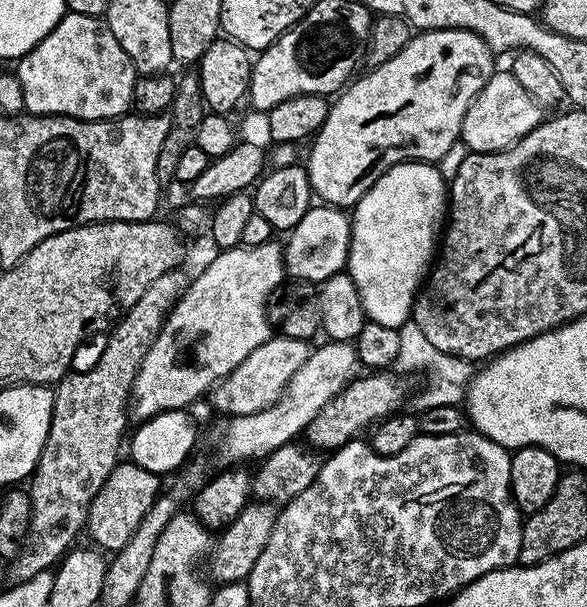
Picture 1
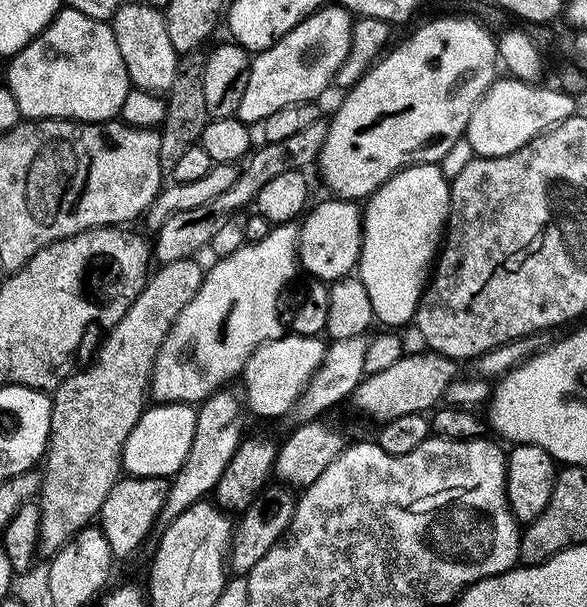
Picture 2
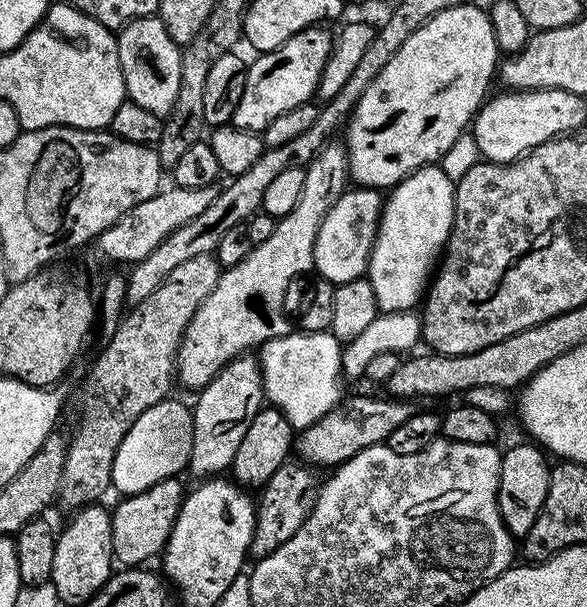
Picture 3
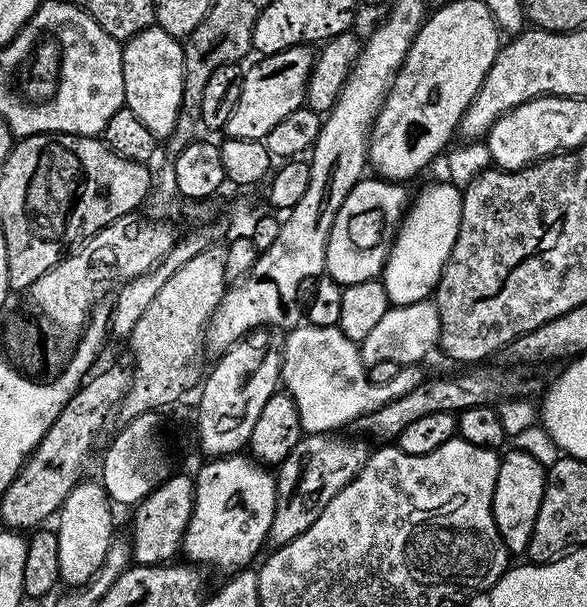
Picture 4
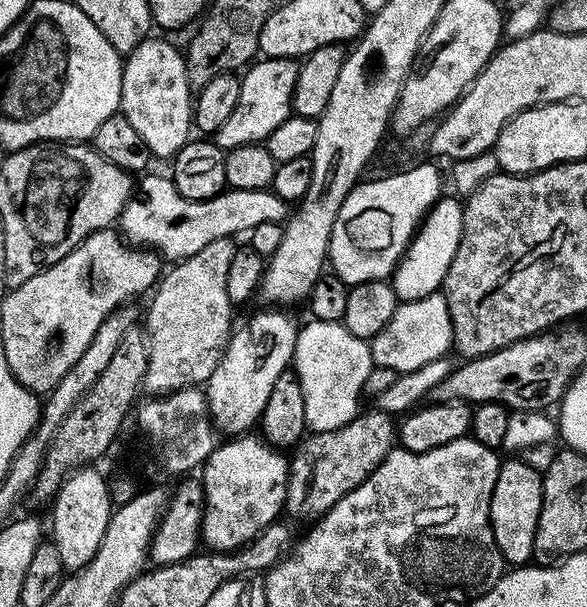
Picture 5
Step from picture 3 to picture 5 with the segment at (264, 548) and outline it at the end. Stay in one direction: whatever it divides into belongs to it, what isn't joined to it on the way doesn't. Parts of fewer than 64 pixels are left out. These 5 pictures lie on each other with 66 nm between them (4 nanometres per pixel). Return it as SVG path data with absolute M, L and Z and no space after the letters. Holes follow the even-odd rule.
M381 410L361 411L338 430L305 435L290 456L288 489L284 499L287 515L307 522L323 516L342 497L350 494L350 490L362 486L362 482L370 478L370 474L393 451L397 440L398 428L393 417Z

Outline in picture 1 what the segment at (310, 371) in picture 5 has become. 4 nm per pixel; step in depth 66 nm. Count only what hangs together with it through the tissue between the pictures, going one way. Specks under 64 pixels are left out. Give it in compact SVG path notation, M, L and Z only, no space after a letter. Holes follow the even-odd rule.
M283 334L273 335L267 340L242 366L238 366L220 381L210 393L210 401L220 412L225 412L225 417L245 416L246 414L258 414L258 410L266 410L280 395L284 393L284 387L294 378L294 374L308 357L310 348L303 340L295 340Z

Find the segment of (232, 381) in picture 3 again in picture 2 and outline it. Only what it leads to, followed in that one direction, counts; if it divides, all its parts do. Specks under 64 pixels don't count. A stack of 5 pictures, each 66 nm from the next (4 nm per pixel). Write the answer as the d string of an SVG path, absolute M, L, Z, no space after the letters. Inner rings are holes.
M221 390L208 397L199 405L194 426L194 442L190 442L190 454L186 454L186 462L182 462L176 475L171 477L168 485L166 502L160 511L161 525L174 522L182 510L190 510L199 500L215 493L216 483L222 478L222 470L230 466L230 458L234 458L234 450L240 445L245 435L244 416L246 408L241 397L229 390Z

